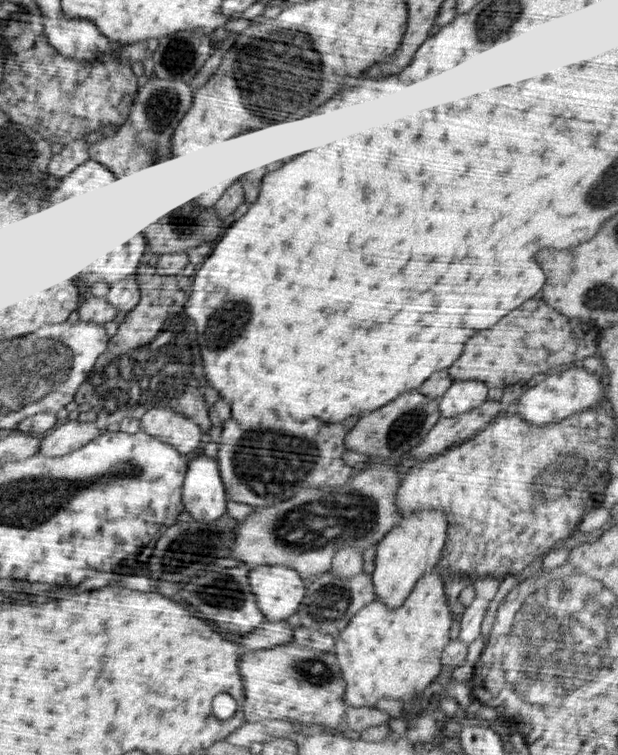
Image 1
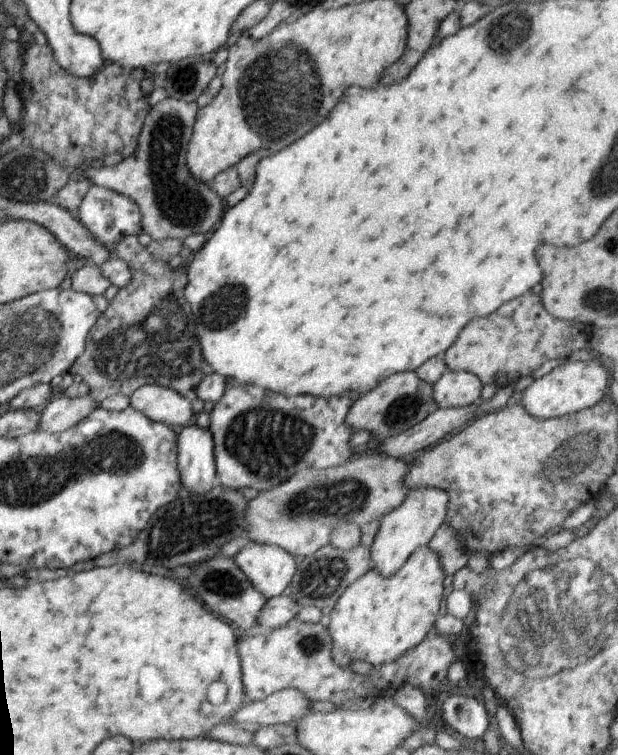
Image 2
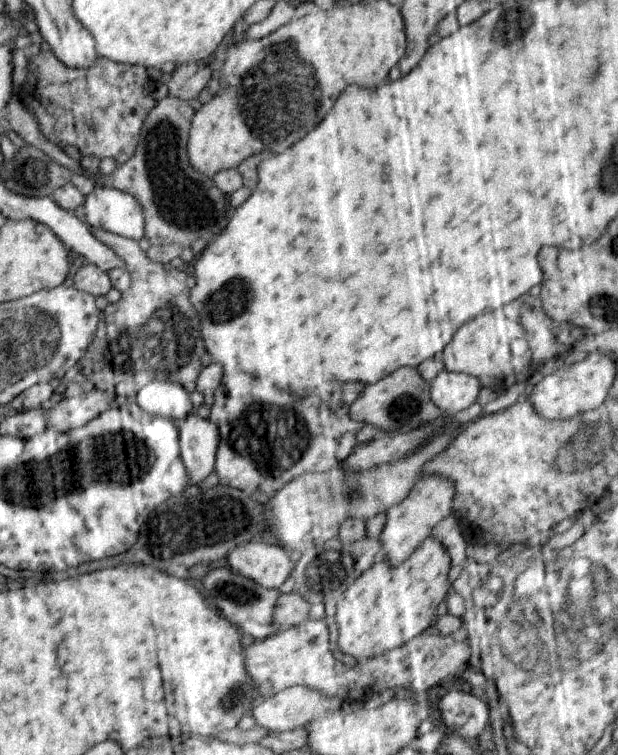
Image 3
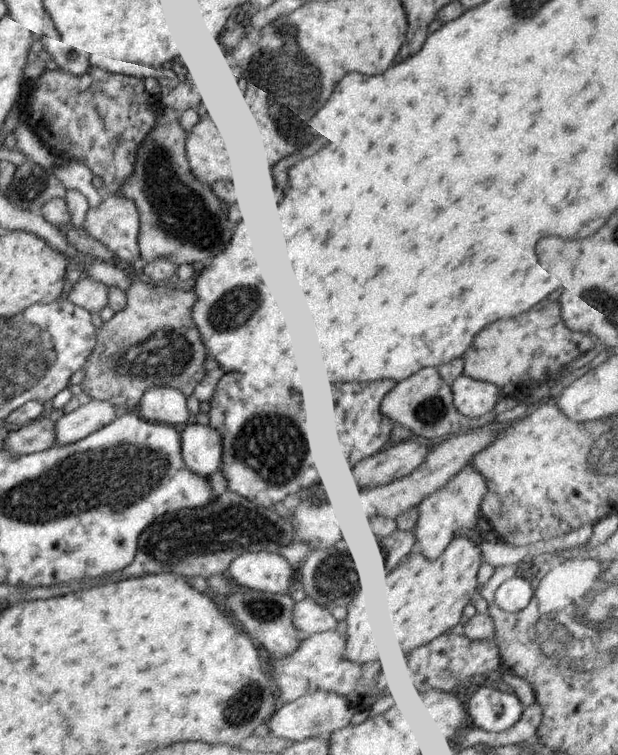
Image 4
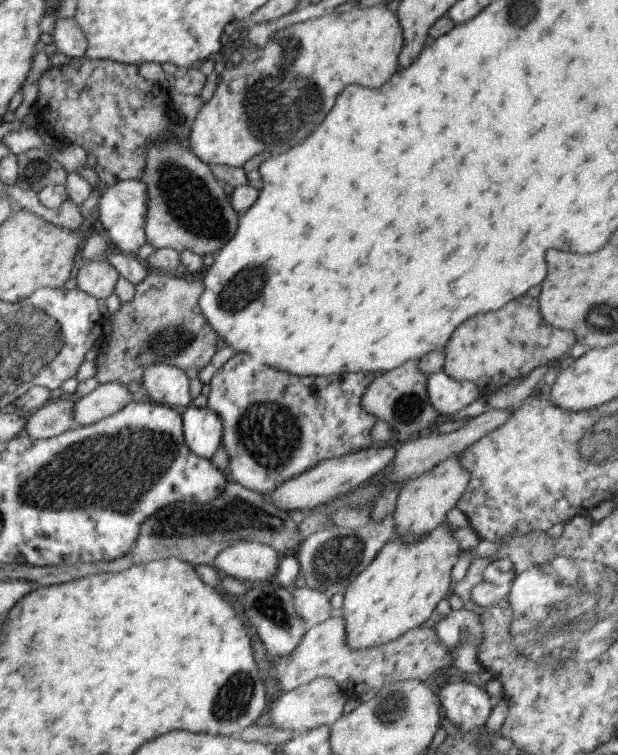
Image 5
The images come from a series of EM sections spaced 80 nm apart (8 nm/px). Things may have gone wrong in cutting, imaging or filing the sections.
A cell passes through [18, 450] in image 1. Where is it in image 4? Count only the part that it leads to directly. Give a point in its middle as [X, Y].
[37, 437]

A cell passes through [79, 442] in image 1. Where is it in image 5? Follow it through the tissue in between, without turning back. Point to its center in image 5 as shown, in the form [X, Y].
[111, 398]

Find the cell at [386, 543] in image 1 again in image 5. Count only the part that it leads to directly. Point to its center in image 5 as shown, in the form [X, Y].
[425, 501]

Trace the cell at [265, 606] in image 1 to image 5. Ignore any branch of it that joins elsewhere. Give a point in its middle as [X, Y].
[244, 561]

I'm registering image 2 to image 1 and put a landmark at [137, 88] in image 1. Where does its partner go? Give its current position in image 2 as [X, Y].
[146, 110]

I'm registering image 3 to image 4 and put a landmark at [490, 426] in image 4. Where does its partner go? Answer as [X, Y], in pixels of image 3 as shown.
[468, 422]

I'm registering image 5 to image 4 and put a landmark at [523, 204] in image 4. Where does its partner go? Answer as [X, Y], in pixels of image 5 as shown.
[523, 216]

